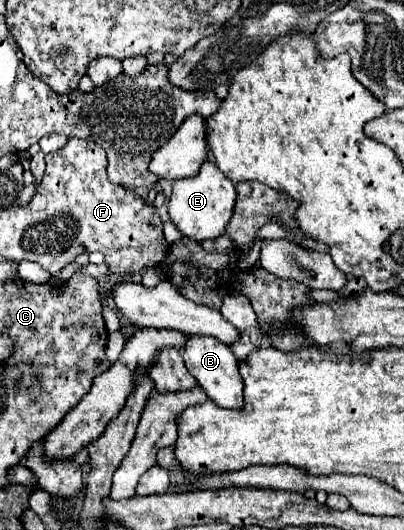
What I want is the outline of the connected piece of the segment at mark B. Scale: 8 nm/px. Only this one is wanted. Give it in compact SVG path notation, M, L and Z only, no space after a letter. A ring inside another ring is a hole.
M192 335L182 349L182 357L184 357L188 371L194 375L198 385L206 391L210 401L214 401L216 405L226 407L226 409L242 409L244 407L244 395L242 395L244 385L240 379L238 361L236 361L234 353L228 349L228 345L224 345L222 341L216 341L214 337Z

